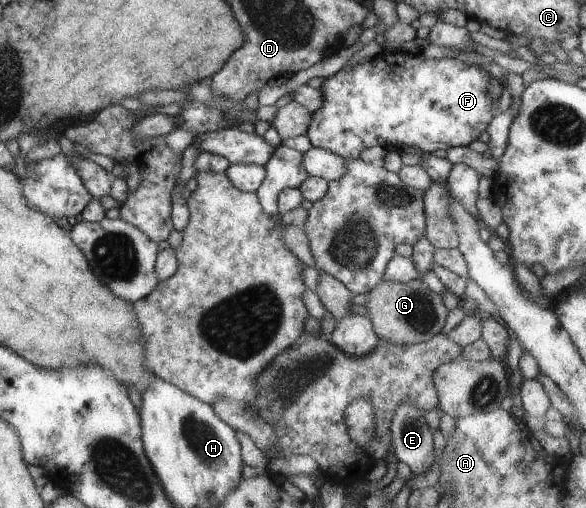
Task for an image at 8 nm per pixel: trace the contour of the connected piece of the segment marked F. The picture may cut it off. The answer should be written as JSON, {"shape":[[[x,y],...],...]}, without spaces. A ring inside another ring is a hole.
{"shape":[[[383,50],[377,58],[366,60],[364,63],[354,67],[345,67],[330,77],[325,78],[320,91],[323,95],[324,103],[318,111],[312,113],[312,117],[306,132],[313,147],[325,149],[332,153],[341,155],[346,161],[359,158],[359,154],[370,146],[382,146],[387,150],[397,150],[397,146],[411,148],[421,151],[422,153],[431,154],[434,150],[448,151],[453,147],[468,147],[473,140],[477,140],[482,132],[491,131],[489,123],[499,113],[498,100],[494,100],[489,93],[492,76],[479,65],[464,62],[462,58],[425,58],[418,53],[407,53],[405,50]]]}

